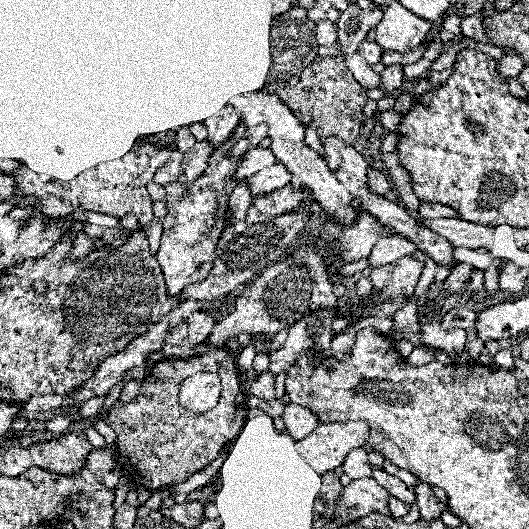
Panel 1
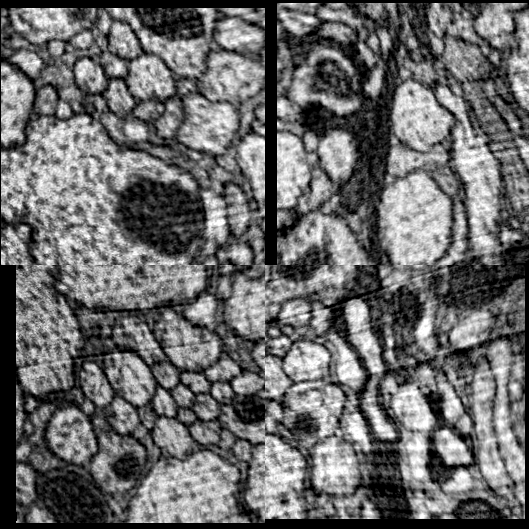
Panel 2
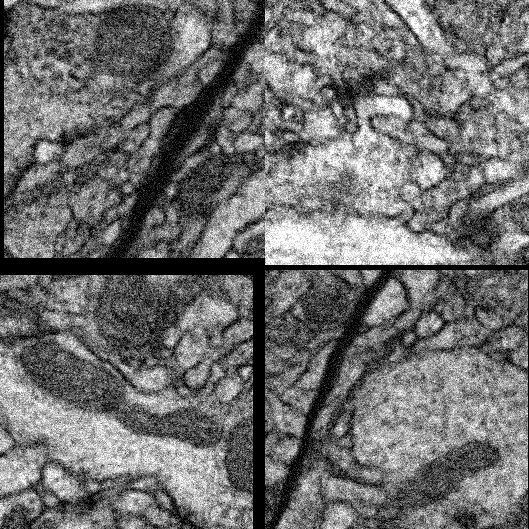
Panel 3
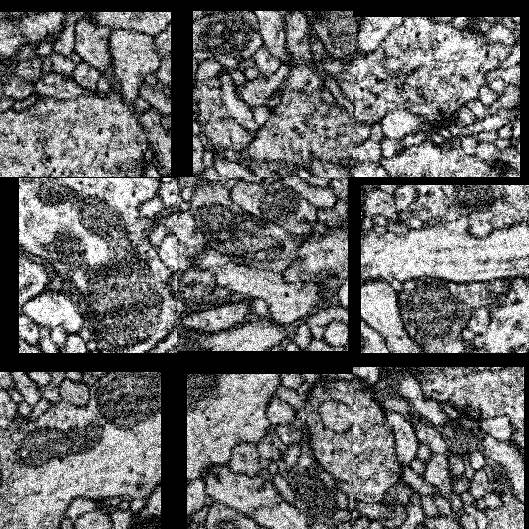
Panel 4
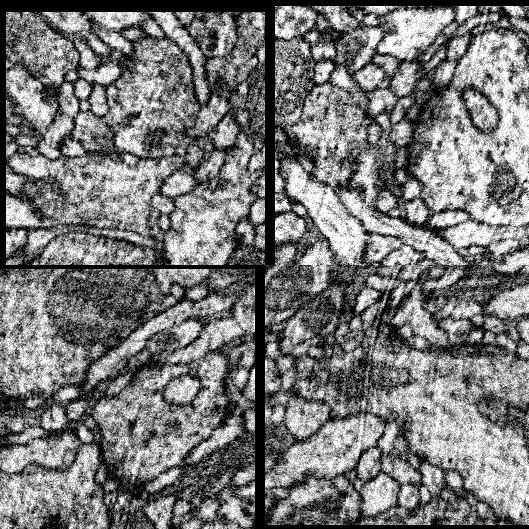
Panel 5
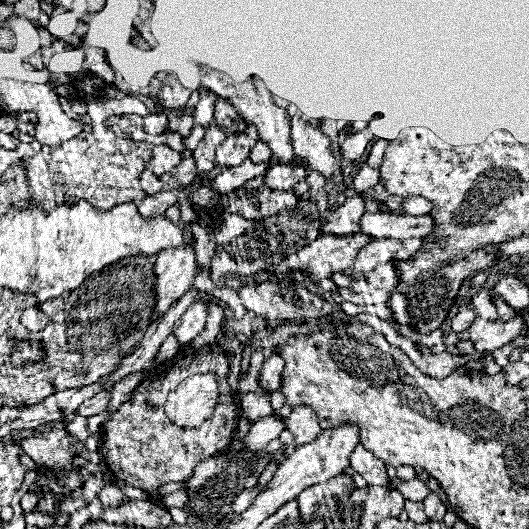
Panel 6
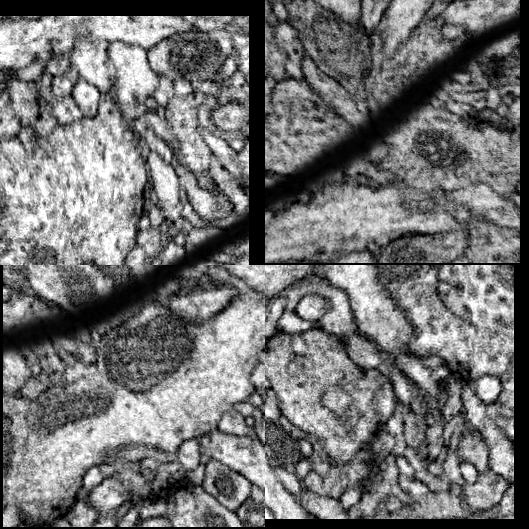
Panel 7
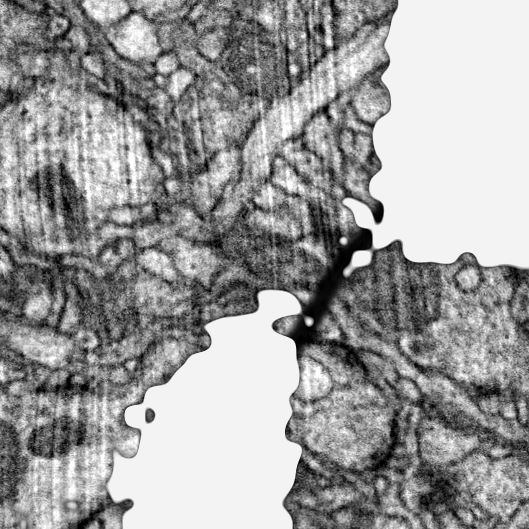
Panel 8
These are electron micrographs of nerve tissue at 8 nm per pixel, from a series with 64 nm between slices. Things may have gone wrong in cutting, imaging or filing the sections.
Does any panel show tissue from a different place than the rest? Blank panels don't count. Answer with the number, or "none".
2

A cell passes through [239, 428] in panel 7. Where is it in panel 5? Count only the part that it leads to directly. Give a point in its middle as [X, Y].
[305, 416]

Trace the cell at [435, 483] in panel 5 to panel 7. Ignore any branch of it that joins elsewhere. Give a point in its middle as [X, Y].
[82, 518]

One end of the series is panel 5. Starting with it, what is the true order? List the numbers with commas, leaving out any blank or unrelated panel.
5, 1, 8, 6, 3, 4, 7

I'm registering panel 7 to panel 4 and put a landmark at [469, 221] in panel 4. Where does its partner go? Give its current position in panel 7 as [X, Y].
[435, 174]

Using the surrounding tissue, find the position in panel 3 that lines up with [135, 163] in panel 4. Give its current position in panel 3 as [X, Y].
[360, 417]

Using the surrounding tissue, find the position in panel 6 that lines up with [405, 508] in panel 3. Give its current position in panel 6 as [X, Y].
[440, 238]

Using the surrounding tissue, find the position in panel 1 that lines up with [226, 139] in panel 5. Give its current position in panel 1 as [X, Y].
[221, 120]

